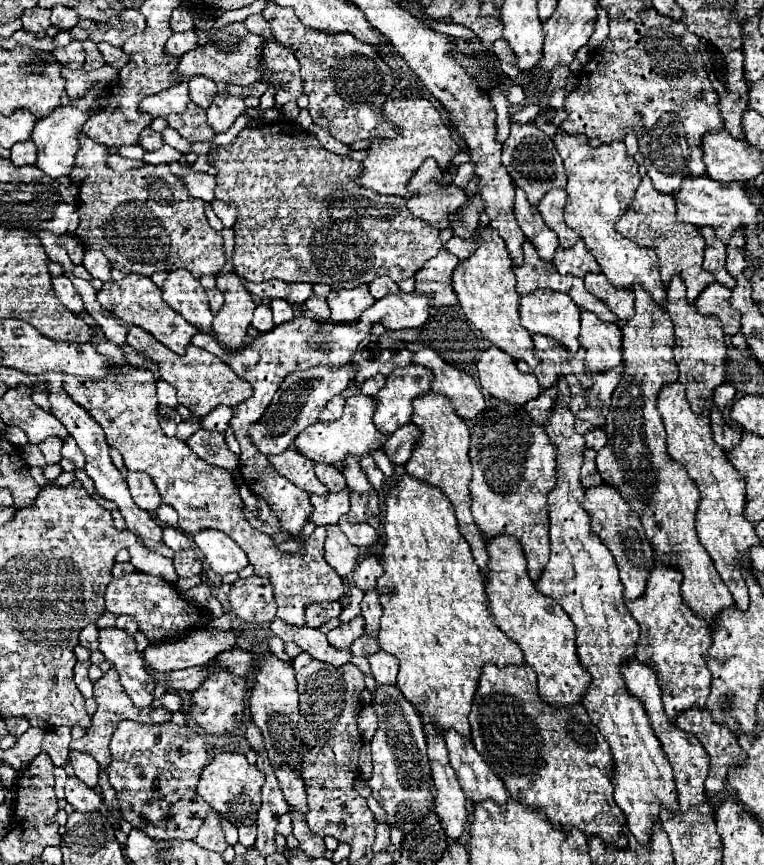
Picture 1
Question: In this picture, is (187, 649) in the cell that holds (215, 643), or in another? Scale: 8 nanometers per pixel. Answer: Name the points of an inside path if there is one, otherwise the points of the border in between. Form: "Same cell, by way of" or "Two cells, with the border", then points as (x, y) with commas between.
Same cell, by way of (201, 649)

